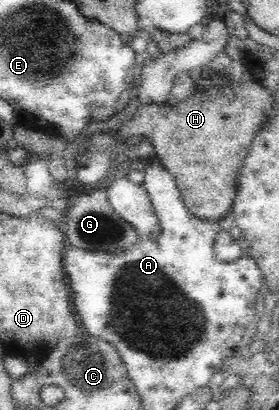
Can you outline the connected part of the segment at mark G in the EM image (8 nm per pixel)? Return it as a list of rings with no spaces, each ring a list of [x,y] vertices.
[[[104,185],[96,186],[96,190],[89,194],[79,194],[70,198],[69,211],[64,212],[65,244],[68,248],[82,248],[85,250],[102,250],[118,253],[137,244],[139,235],[137,230],[123,220],[111,207]]]

